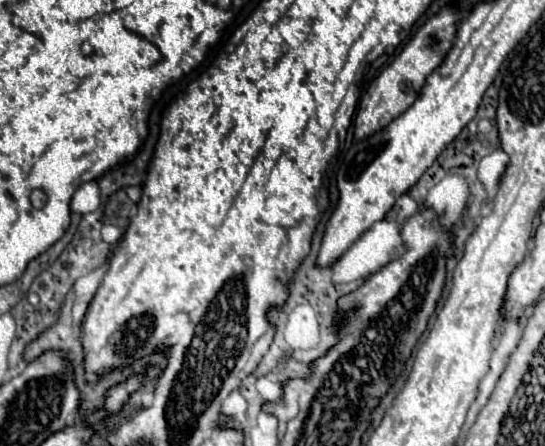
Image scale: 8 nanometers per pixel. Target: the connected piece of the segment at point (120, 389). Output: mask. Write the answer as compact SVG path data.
M140 376L132 378L132 380L124 382L124 384L118 384L116 388L112 388L110 394L108 394L108 398L106 398L106 408L108 408L112 414L120 412L122 404L124 404L126 398L130 396L130 392L134 392L138 386L140 386Z

